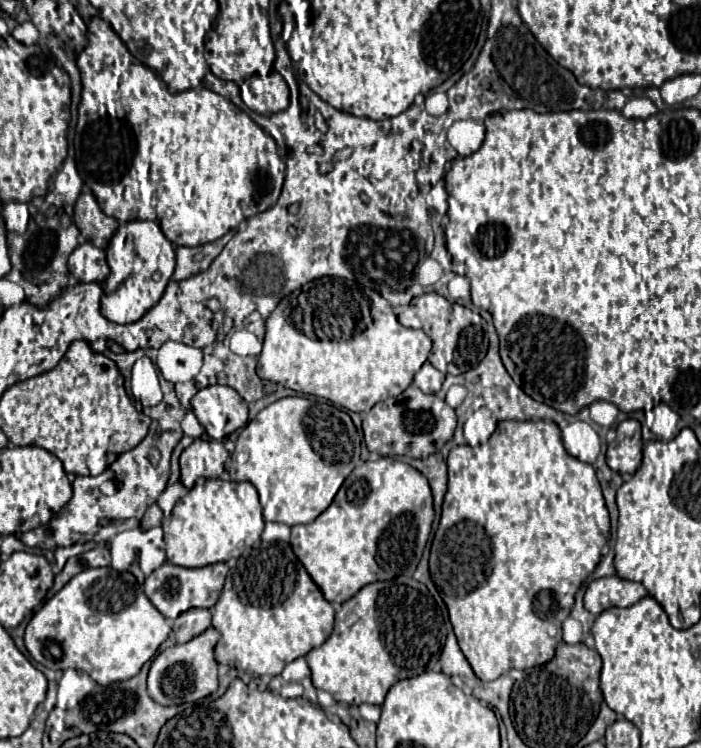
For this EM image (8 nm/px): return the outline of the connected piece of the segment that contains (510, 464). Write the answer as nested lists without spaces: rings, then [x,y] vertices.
[[[500,421],[498,429],[486,443],[486,447],[470,447],[470,445],[458,445],[448,455],[448,491],[442,505],[442,517],[438,531],[432,541],[432,555],[430,555],[430,573],[432,579],[448,607],[450,623],[454,627],[454,633],[458,637],[458,645],[468,659],[470,667],[474,669],[476,677],[482,681],[494,681],[502,673],[510,669],[526,669],[534,665],[544,665],[554,657],[554,649],[558,641],[562,639],[562,623],[570,615],[570,609],[574,605],[574,595],[578,591],[578,585],[596,569],[602,547],[606,545],[610,535],[610,517],[608,509],[602,497],[600,483],[596,479],[596,471],[592,465],[582,463],[574,459],[572,455],[566,455],[566,449],[562,445],[560,429],[554,421]]]

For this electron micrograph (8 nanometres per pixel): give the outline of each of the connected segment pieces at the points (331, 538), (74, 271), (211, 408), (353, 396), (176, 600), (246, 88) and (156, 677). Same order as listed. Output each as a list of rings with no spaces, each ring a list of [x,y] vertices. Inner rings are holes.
[[[380,457],[378,461],[364,461],[342,483],[332,505],[308,525],[294,525],[290,545],[302,561],[314,583],[322,589],[330,603],[344,603],[356,595],[364,585],[374,581],[390,581],[398,575],[412,575],[426,541],[432,531],[434,503],[428,479],[414,467],[394,457]]]
[[[92,243],[78,245],[68,257],[70,275],[80,283],[102,283],[110,269],[106,263],[106,253]]]
[[[210,385],[200,389],[194,397],[192,397],[192,411],[198,417],[198,421],[202,423],[202,427],[206,429],[206,433],[212,439],[226,439],[232,431],[242,429],[248,423],[248,403],[232,389],[226,385]]]
[[[374,291],[370,295],[370,327],[366,331],[358,331],[354,339],[310,339],[310,335],[302,335],[294,323],[290,323],[290,299],[282,299],[278,307],[266,321],[266,337],[264,349],[258,357],[258,377],[274,383],[282,383],[288,389],[324,397],[335,405],[356,413],[370,411],[378,401],[400,395],[414,379],[414,373],[424,365],[432,349],[430,337],[420,329],[408,329],[398,323],[397,316],[392,313],[390,303]]]
[[[164,563],[160,569],[156,569],[150,577],[144,581],[144,593],[152,601],[152,605],[168,619],[176,619],[180,613],[192,609],[192,607],[212,607],[216,605],[224,579],[228,573],[226,563],[214,563],[210,567],[198,567],[198,569],[186,569],[172,563]]]
[[[278,71],[248,77],[240,85],[240,91],[246,107],[250,107],[260,115],[284,111],[290,103],[289,89]]]
[[[208,627],[202,635],[188,643],[164,649],[150,665],[148,673],[148,695],[160,705],[180,705],[204,699],[218,689],[218,663],[214,659],[214,647],[220,635],[214,627]]]

